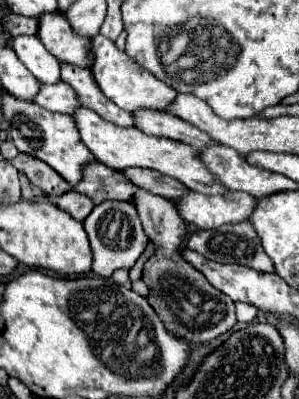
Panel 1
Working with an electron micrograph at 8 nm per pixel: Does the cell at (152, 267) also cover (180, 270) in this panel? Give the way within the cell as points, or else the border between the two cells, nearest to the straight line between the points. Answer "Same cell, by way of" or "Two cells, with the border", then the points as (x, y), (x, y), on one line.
Same cell, by way of (166, 266)

